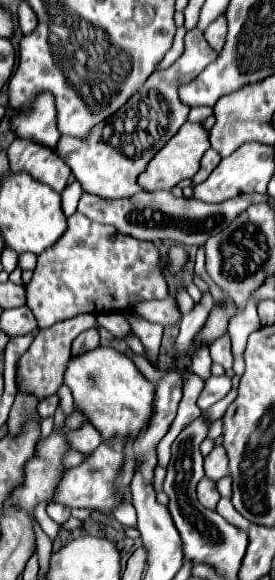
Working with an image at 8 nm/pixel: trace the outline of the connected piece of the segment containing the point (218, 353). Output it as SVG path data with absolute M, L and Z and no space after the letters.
M221 336L217 338L217 342L213 342L211 346L211 358L215 364L221 364L223 368L231 368L233 366L233 354L231 354L231 342L229 336Z

